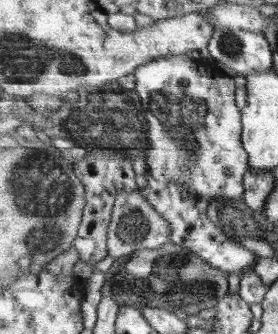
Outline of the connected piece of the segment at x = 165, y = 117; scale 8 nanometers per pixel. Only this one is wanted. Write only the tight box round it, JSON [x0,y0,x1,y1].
[135,55,257,272]

